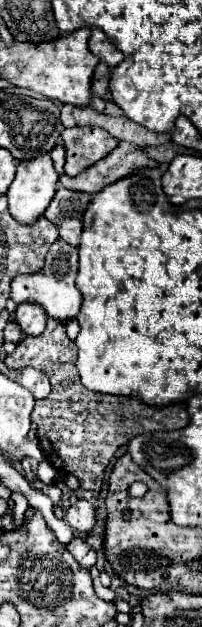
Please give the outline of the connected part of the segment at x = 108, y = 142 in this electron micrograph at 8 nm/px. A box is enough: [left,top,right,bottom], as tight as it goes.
[62,126,118,176]

